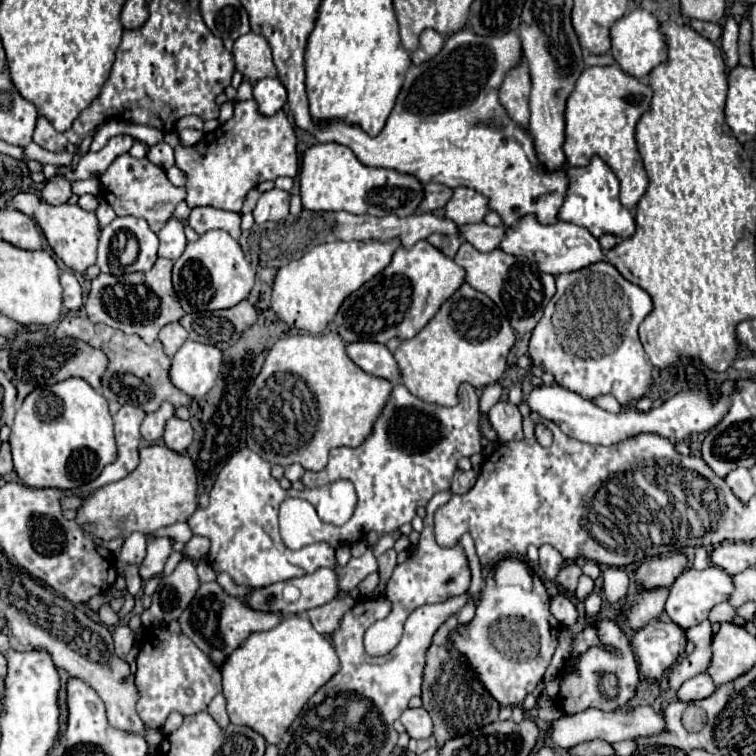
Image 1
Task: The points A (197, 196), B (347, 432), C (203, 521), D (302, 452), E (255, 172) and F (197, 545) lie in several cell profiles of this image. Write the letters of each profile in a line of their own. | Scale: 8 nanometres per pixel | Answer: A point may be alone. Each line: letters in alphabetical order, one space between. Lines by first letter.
A E
B D
C
F

